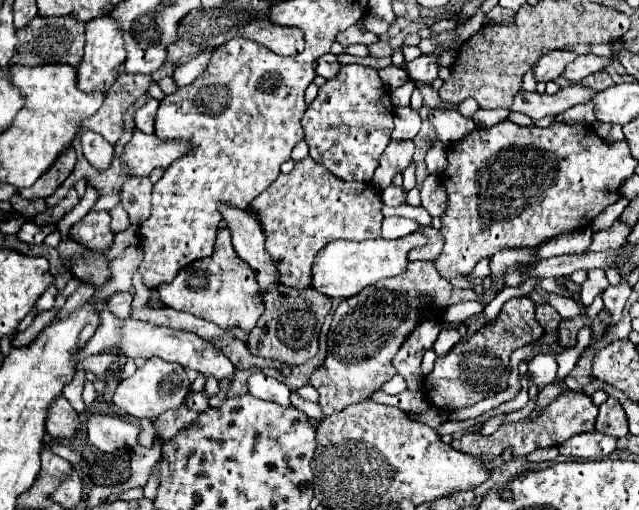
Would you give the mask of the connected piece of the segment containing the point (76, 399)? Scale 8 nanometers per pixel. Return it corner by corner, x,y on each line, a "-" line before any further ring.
80,370
80,372
76,372
76,376
72,378
72,382
64,388
64,392
62,392
62,396
76,408
76,412
82,412
86,406
84,406
84,400
82,400
82,386
84,386
84,380
86,380
86,376
84,376
84,370

